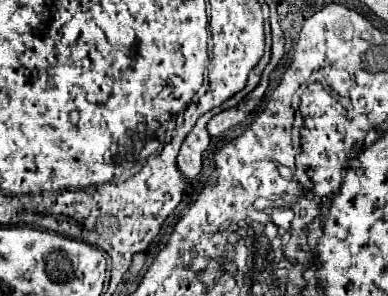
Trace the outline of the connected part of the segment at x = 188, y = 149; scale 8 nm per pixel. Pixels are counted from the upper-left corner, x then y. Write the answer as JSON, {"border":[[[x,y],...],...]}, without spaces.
{"border":[[[212,110],[208,114],[204,114],[192,128],[192,132],[186,136],[180,152],[178,152],[178,158],[176,158],[176,166],[180,168],[180,174],[184,176],[184,180],[190,180],[194,178],[200,168],[202,168],[202,152],[208,148],[210,144],[210,136],[206,132],[206,122],[220,110]]]}

